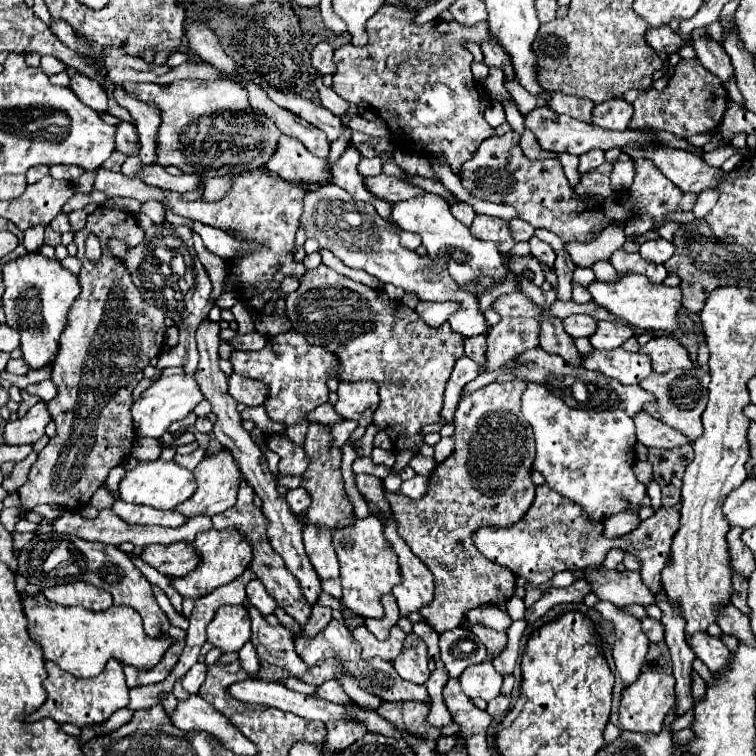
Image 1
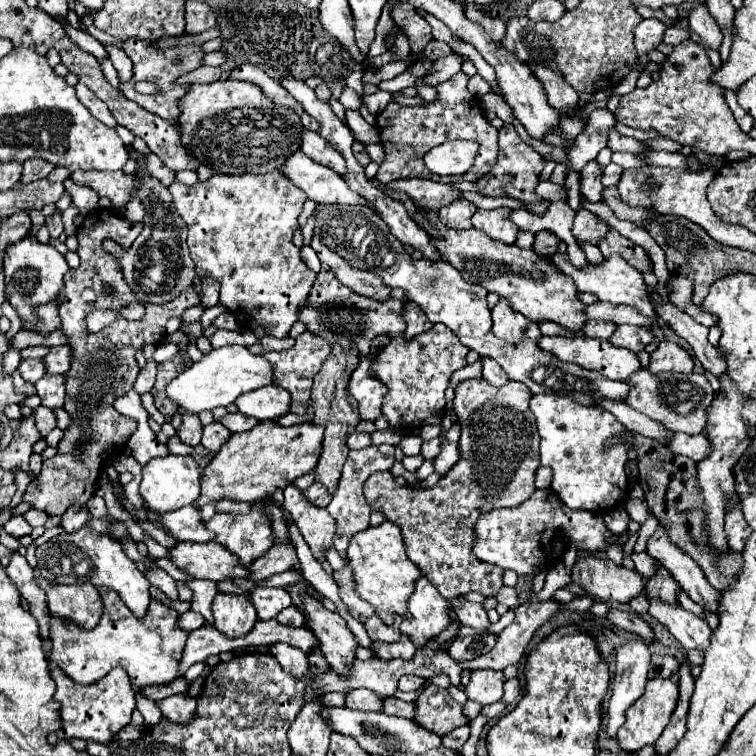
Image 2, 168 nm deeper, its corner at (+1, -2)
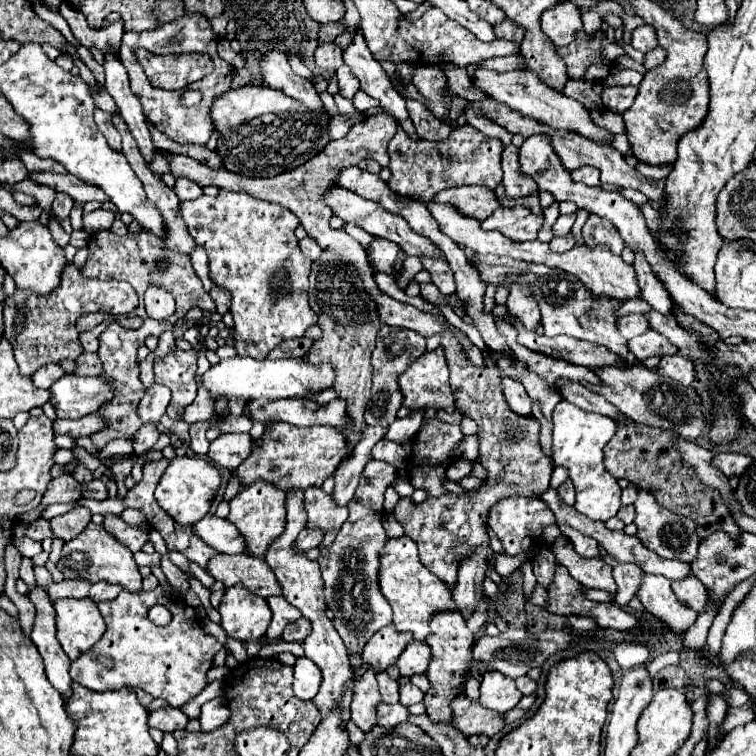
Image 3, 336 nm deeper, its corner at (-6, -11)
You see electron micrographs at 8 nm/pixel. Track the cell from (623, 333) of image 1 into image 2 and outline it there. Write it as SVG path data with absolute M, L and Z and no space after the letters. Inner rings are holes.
M619 326L615 334L609 338L609 342L617 348L627 348L631 352L643 350L653 340L651 330L643 326Z

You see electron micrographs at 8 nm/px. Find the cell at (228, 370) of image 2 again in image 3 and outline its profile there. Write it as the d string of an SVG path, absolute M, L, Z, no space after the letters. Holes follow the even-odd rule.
M232 357L222 359L218 365L210 367L210 371L202 377L204 387L210 391L214 399L218 397L242 397L242 399L260 399L266 397L268 401L280 397L310 397L318 395L324 389L330 389L336 381L336 373L330 363L322 363L320 367L312 365L306 357L294 359L252 359L252 357Z

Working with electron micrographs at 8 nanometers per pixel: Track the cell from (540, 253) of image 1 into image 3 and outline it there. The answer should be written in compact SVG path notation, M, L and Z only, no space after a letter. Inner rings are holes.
M568 233L568 235L564 235L564 237L554 237L554 239L550 241L550 249L552 249L552 251L558 251L558 253L570 251L574 245L576 245L576 239L574 239L572 233Z

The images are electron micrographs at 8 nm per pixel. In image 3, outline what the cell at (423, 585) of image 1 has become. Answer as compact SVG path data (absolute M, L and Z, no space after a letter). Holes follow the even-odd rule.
M454 611L434 615L434 619L430 621L430 629L432 629L432 635L426 639L426 643L430 645L434 659L430 661L428 671L424 673L432 685L432 689L424 695L426 715L434 723L452 723L454 713L450 709L450 703L464 691L462 685L468 681L466 671L470 671L470 667L474 663L472 647L474 647L476 639L474 639L474 633L466 627L464 617L460 613L454 613Z

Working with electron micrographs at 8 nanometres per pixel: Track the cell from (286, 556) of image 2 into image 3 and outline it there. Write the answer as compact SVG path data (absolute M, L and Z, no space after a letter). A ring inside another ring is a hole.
M304 529L298 539L296 539L296 545L302 549L302 551L308 551L312 547L318 547L324 539L324 531L322 529Z

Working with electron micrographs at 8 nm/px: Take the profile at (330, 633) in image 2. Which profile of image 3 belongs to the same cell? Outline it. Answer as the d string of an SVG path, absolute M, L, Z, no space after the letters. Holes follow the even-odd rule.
M366 671L366 675L362 675L362 679L358 681L358 687L354 687L354 699L350 705L352 721L364 733L368 733L374 725L378 725L378 719L376 719L378 705L380 705L380 693L378 693L374 671Z

